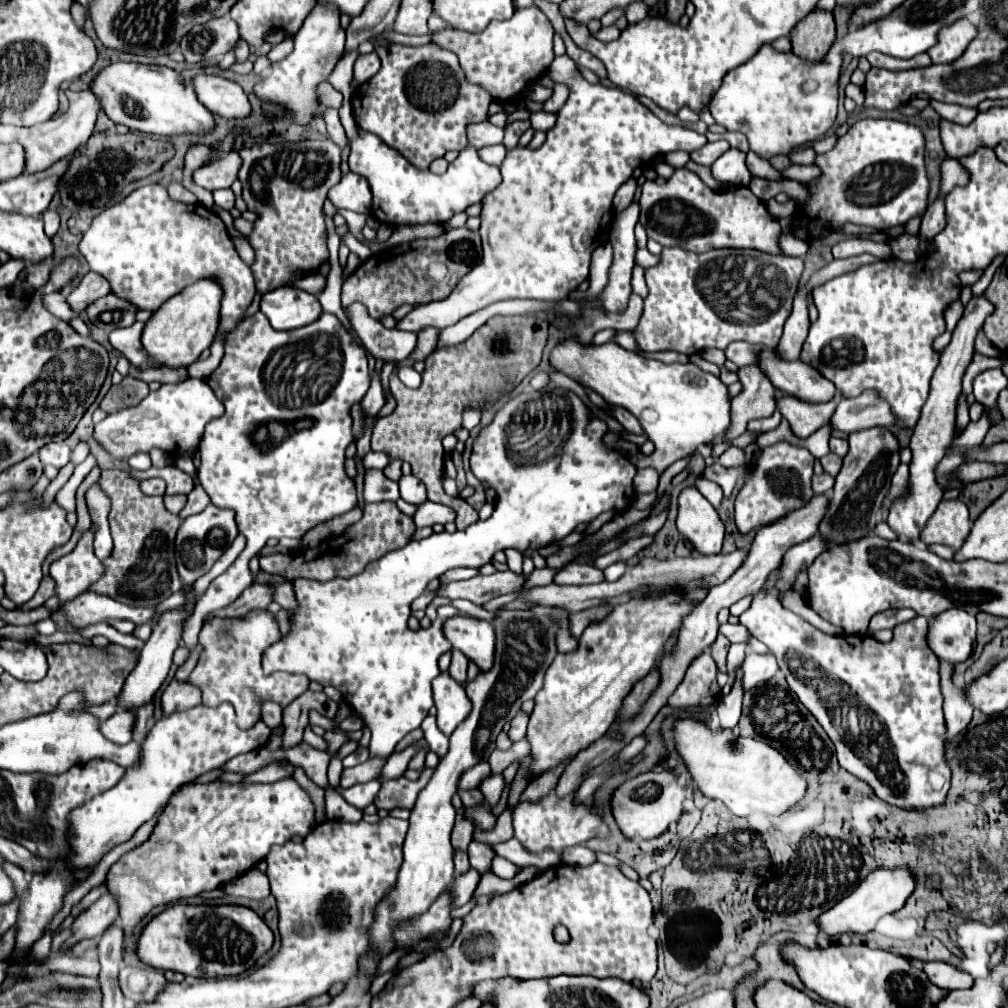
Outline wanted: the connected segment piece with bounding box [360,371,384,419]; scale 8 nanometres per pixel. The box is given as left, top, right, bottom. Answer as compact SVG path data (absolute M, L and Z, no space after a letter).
M374 371L372 385L370 385L368 393L364 395L364 399L360 401L360 407L368 415L368 419L376 419L378 411L382 409L382 403L384 403L384 395L382 395L382 385L380 385L380 375Z

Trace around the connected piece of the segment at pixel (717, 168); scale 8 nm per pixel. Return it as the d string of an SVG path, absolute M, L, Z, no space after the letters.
M728 149L724 155L720 155L712 163L712 177L718 183L732 183L736 187L748 187L752 181L752 173L748 171L746 163L746 153L740 149Z

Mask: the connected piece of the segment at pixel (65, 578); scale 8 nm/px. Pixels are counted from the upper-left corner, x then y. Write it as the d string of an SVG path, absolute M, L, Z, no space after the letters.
M84 535L70 555L50 565L50 577L56 581L56 597L60 607L86 593L104 575L104 565L92 551L92 535Z

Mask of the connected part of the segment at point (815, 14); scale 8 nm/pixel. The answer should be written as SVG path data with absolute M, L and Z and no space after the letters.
M814 7L790 33L792 51L804 59L822 59L836 37L832 11Z

